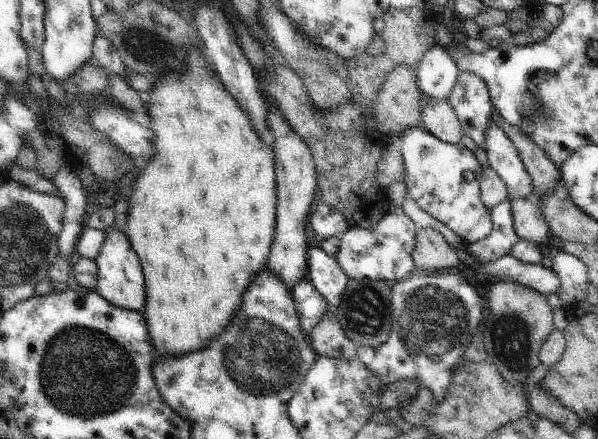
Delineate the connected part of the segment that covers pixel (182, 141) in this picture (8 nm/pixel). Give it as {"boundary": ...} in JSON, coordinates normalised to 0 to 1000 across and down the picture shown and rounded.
{"boundary":[[[329,109],[319,114],[316,132],[316,164],[309,173],[279,173],[269,182],[269,191],[253,205],[253,219],[242,219],[242,244],[249,251],[256,296],[263,305],[263,351],[246,369],[246,383],[236,392],[236,401],[222,415],[222,437],[216,451],[216,501],[209,522],[211,538],[219,547],[219,560],[229,569],[239,615],[242,615],[242,638],[246,638],[246,692],[242,692],[242,733],[249,752],[253,784],[259,793],[259,811],[306,811],[316,802],[329,802],[346,793],[353,770],[366,765],[376,756],[383,733],[393,724],[406,692],[406,665],[420,647],[420,638],[435,624],[445,608],[452,563],[460,540],[462,510],[462,405],[458,392],[460,355],[457,342],[428,303],[416,269],[406,251],[400,251],[396,232],[380,214],[380,205],[366,191],[356,187],[356,164],[346,155],[343,132],[333,128]]]}

